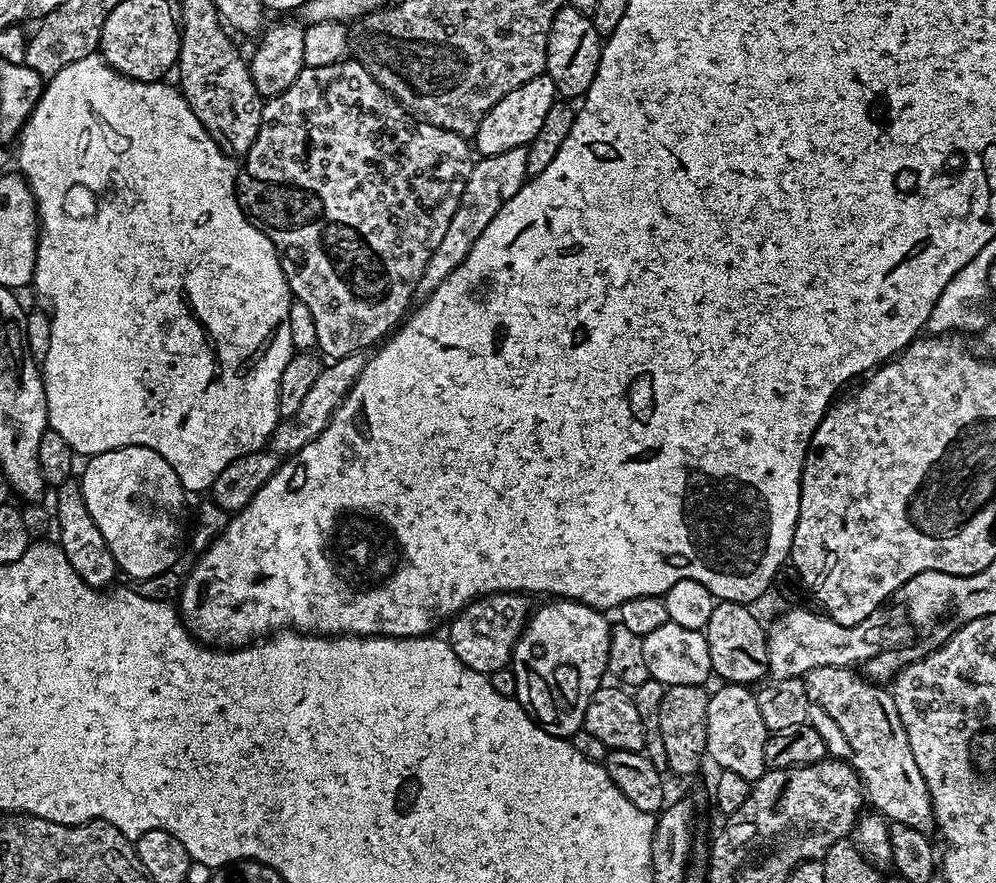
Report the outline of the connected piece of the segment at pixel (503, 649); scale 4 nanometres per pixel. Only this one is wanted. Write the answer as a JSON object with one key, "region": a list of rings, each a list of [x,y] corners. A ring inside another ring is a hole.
{"region":[[[495,592],[493,596],[481,596],[466,605],[447,625],[446,639],[454,654],[458,654],[470,670],[485,674],[505,671],[512,663],[512,651],[528,622],[528,600],[527,595],[519,592]]]}

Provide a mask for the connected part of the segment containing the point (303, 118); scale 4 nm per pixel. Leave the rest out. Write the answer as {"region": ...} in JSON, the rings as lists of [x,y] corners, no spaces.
{"region":[[[355,58],[338,59],[332,64],[313,68],[305,67],[298,78],[294,78],[294,82],[282,90],[282,94],[271,97],[265,103],[258,138],[254,138],[254,146],[250,146],[243,157],[236,178],[236,197],[241,210],[248,213],[252,225],[262,230],[270,242],[274,242],[288,288],[295,299],[301,300],[310,309],[310,315],[314,317],[314,327],[318,329],[316,348],[325,357],[328,355],[332,360],[340,360],[346,354],[364,352],[368,347],[371,349],[405,319],[406,313],[413,307],[412,295],[417,295],[420,279],[430,262],[430,254],[438,250],[438,242],[442,242],[442,237],[450,227],[450,218],[454,218],[454,210],[458,210],[473,163],[474,152],[465,137],[413,116],[393,96],[389,96],[385,88]]]}

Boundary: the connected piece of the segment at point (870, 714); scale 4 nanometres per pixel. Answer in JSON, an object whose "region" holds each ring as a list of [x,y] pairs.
{"region":[[[818,666],[805,672],[802,679],[813,705],[819,711],[821,708],[832,719],[833,726],[844,735],[844,740],[852,751],[850,763],[862,781],[867,803],[873,804],[876,807],[873,809],[892,824],[910,826],[925,834],[931,833],[936,828],[936,819],[932,813],[930,790],[922,778],[922,772],[918,770],[918,762],[914,762],[914,754],[910,751],[910,742],[906,738],[906,726],[902,726],[902,718],[898,714],[898,706],[894,706],[891,691],[865,678],[859,671],[838,666]]]}

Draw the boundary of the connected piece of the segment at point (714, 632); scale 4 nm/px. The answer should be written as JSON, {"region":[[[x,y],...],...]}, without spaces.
{"region":[[[721,600],[714,604],[709,621],[703,628],[706,642],[709,643],[713,673],[729,684],[756,686],[769,675],[768,632],[752,610],[738,600]]]}

